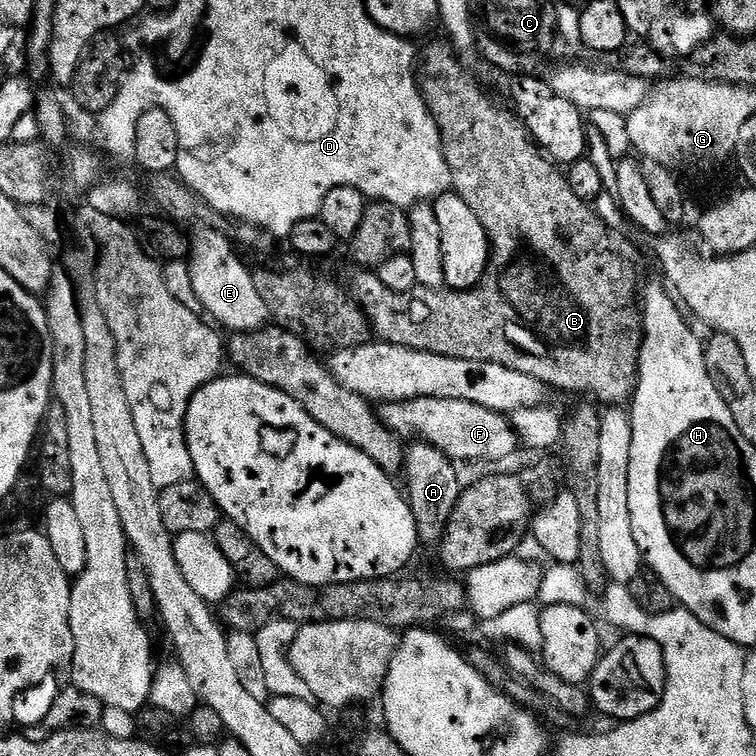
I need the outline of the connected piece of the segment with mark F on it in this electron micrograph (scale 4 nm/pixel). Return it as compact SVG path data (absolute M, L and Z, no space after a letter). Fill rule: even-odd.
M414 398L380 404L378 415L395 436L415 438L434 446L454 462L489 460L496 464L499 460L510 459L516 448L521 447L520 438L505 413L486 410L486 406L474 406L474 402L462 402L458 398Z

